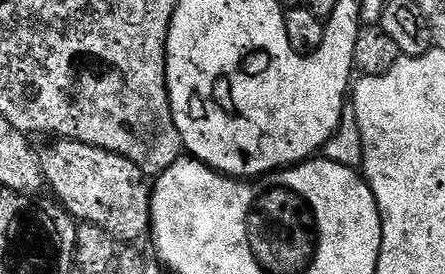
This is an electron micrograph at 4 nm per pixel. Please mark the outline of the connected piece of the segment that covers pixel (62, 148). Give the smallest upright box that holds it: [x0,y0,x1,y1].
[38,138,152,244]

